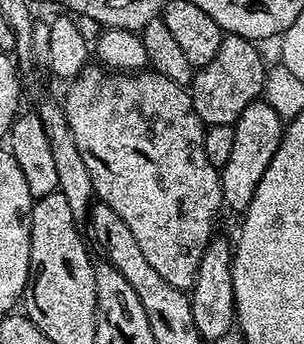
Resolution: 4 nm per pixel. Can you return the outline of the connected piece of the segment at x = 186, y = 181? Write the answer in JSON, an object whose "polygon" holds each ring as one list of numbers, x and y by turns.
{"polygon":[[112,72,107,76,104,98,97,102,88,98,72,98,63,103,74,144,78,144,86,172,90,172,92,193,126,220,126,228,134,232,138,248,142,248,146,260,168,285,191,291,198,272,198,260,202,260,206,244,214,237,215,230,212,229,224,201,219,169,206,160,206,126,196,115,189,91,163,74]]}

